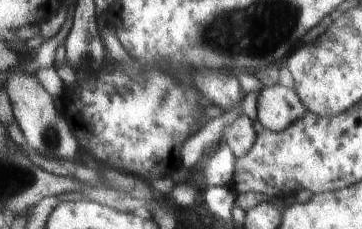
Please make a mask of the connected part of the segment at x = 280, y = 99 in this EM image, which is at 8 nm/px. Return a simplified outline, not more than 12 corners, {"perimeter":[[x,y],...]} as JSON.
{"perimeter":[[266,86],[265,129],[286,131],[309,114],[296,88]]}

